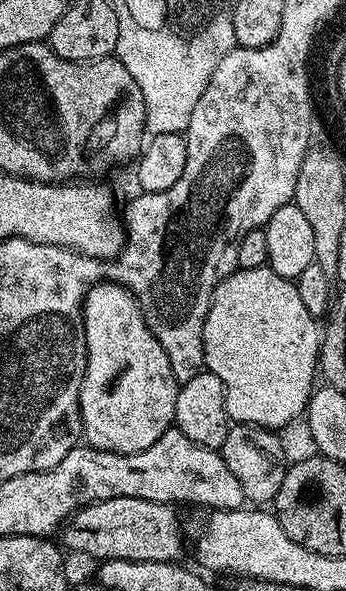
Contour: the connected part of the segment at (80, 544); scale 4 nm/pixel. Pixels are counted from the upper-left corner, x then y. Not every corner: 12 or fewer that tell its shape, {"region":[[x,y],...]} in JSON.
{"region":[[126,496],[66,521],[95,560],[176,563],[174,505]]}

